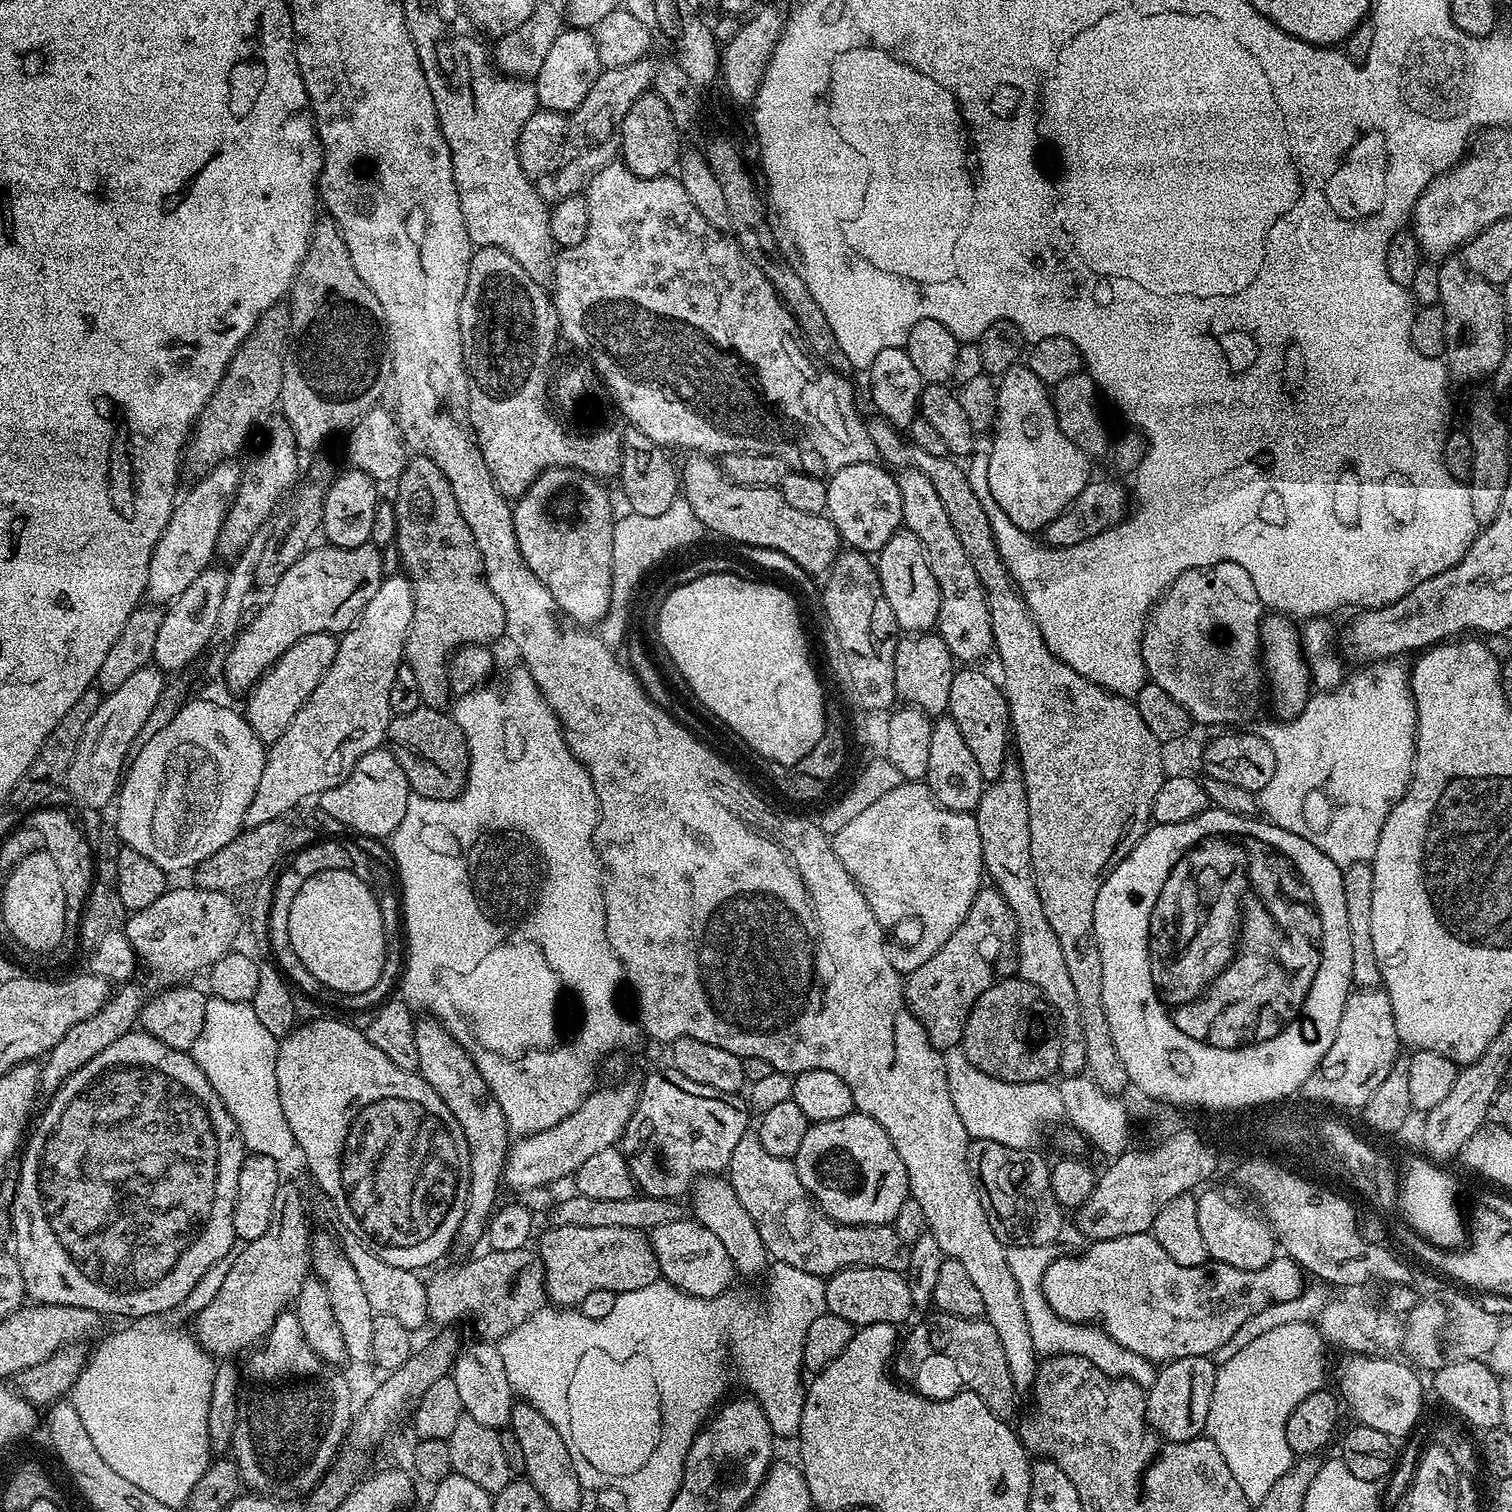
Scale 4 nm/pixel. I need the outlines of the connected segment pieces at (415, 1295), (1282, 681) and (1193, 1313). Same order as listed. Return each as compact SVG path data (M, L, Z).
M344 1230L341 1233L341 1236L338 1236L338 1243L344 1249L346 1258L350 1258L354 1266L354 1271L362 1282L362 1291L370 1301L373 1313L377 1316L394 1318L410 1330L417 1330L416 1328L422 1327L423 1324L427 1325L429 1323L426 1306L428 1286L422 1279L421 1273L411 1268L390 1266L390 1262L382 1262L382 1258L378 1258L378 1254L374 1254L374 1250L367 1248L353 1232Z
M1268 614L1261 625L1262 671L1267 687L1272 688L1272 708L1281 721L1293 720L1308 705L1310 689L1313 687L1308 661L1302 647L1302 632L1284 614Z
M1149 1233L1130 1234L1122 1238L1097 1240L1087 1245L1081 1256L1057 1255L1042 1278L1046 1302L1054 1313L1072 1324L1098 1322L1114 1342L1126 1350L1163 1366L1169 1360L1187 1356L1211 1356L1251 1315L1272 1303L1287 1302L1306 1287L1306 1273L1287 1258L1277 1258L1262 1270L1238 1270L1234 1266L1209 1262L1198 1266L1178 1266Z

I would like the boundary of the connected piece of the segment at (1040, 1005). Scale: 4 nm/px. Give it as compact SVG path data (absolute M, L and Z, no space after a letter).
M1019 978L1013 980L997 979L984 991L974 1002L970 1010L970 1018L966 1022L966 1030L962 1047L966 1058L978 1066L986 1074L998 1078L1002 1082L1038 1082L1048 1080L1051 1072L1054 1073L1060 1066L1060 1042L1062 1039L1061 1029L1058 1027L1057 1017L1044 1000L1043 994L1030 982Z

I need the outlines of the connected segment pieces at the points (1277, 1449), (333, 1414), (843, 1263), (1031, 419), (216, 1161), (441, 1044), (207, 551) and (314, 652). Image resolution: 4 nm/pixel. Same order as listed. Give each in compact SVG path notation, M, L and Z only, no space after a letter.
M1315 1323L1277 1326L1274 1330L1259 1335L1254 1342L1251 1342L1250 1346L1243 1347L1230 1362L1217 1367L1216 1377L1214 1378L1214 1398L1210 1398L1210 1414L1206 1414L1204 1432L1208 1439L1214 1442L1214 1446L1218 1446L1218 1450L1222 1450L1222 1458L1226 1458L1226 1466L1230 1466L1230 1474L1234 1474L1234 1478L1238 1478L1238 1486L1242 1486L1242 1494L1246 1494L1248 1500L1253 1502L1261 1500L1266 1494L1266 1490L1270 1490L1270 1486L1274 1486L1274 1482L1278 1482L1292 1468L1294 1453L1290 1450L1286 1438L1286 1422L1290 1418L1290 1414L1294 1414L1294 1406L1298 1406L1298 1402L1302 1402L1302 1398L1310 1398L1310 1394L1321 1391L1325 1387L1324 1348L1326 1349L1326 1341L1321 1336L1320 1331L1316 1329Z
M295 1311L281 1312L252 1354L242 1364L238 1426L234 1426L231 1459L238 1466L245 1489L273 1498L303 1497L332 1467L333 1460L345 1443L354 1419L352 1388L339 1367L326 1363L321 1356L314 1354L314 1350L310 1350L310 1342L306 1342L306 1334L302 1334Z
M755 1131L745 1132L738 1146L734 1146L734 1154L730 1154L730 1162L726 1169L726 1179L732 1185L734 1194L738 1194L738 1202L742 1202L746 1214L750 1214L754 1226L758 1226L758 1238L762 1238L768 1255L773 1261L789 1264L798 1270L806 1270L806 1274L814 1274L821 1278L830 1277L842 1268L877 1268L907 1273L910 1266L910 1246L902 1242L902 1238L898 1238L892 1224L834 1222L816 1207L808 1193L804 1191L802 1182L798 1182L795 1163L792 1160L774 1158L774 1154L766 1154Z
M1027 363L1015 364L999 377L994 392L994 427L990 433L990 443L990 494L994 494L994 502L1006 510L1010 522L1014 522L1014 526L1018 526L1022 532L1036 534L1054 522L1054 518L1069 508L1074 498L1078 498L1078 494L1082 494L1090 482L1090 457L1081 448L1074 446L1066 434L1062 434L1049 385L1044 384L1042 378L1038 378L1038 374L1028 368Z
M133 1030L110 1042L102 1054L94 1054L90 1062L71 1072L62 1086L51 1093L49 1100L52 1101L45 1106L32 1137L30 1132L23 1145L18 1160L20 1177L15 1177L16 1193L10 1205L12 1236L16 1239L14 1255L20 1263L27 1299L38 1304L82 1306L86 1310L99 1312L104 1318L159 1316L171 1313L171 1308L179 1309L190 1290L198 1286L198 1278L202 1278L210 1266L225 1259L233 1251L232 1244L237 1243L234 1234L234 1202L238 1190L238 1170L242 1170L246 1145L222 1098L218 1098L214 1086L210 1086L206 1074L197 1066L191 1054L185 1050L174 1050L166 1046L166 1042L158 1042L158 1038L149 1032Z
M435 1018L417 1019L414 1042L418 1045L418 1071L423 1080L446 1102L450 1114L458 1118L466 1146L470 1154L472 1184L468 1187L468 1201L464 1211L464 1221L456 1231L455 1247L468 1248L475 1240L483 1241L486 1225L497 1205L496 1191L502 1188L504 1164L508 1160L510 1133L498 1102L486 1086L478 1066L470 1058L468 1051L447 1032Z
M224 460L218 466L214 466L208 472L199 477L200 480L188 493L179 497L178 503L172 509L172 517L162 530L162 538L154 546L154 554L150 558L150 574L146 578L146 596L153 605L164 606L202 570L206 570L217 559L218 538L220 531L224 529L226 516L236 498L236 487L240 484L241 465L236 465L232 460Z
M330 632L310 634L294 642L294 646L290 646L290 650L278 657L255 688L247 693L248 725L266 746L272 745L278 738L282 738L282 734L286 734L286 726L294 722L294 714L298 714L310 694L314 694L314 686L322 682L326 670L330 670L330 662L334 662L337 643L337 637Z

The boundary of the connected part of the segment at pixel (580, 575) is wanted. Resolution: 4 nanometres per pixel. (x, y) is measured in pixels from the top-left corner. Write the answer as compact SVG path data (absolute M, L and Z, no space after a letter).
M548 468L515 501L512 517L522 558L554 594L561 612L581 626L596 626L612 601L612 500L601 481L576 468Z

